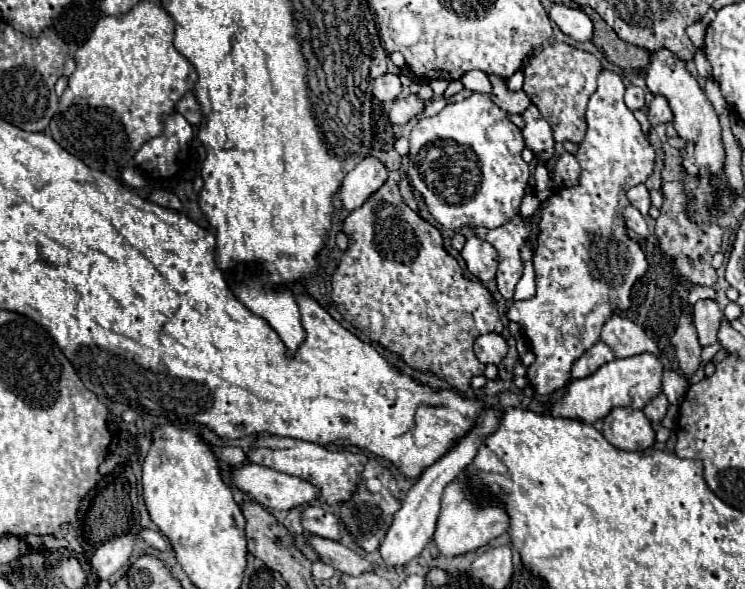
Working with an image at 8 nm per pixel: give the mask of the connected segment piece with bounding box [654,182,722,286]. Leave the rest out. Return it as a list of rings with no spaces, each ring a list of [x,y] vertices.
[[[664,182],[662,194],[664,194],[664,206],[660,208],[660,218],[656,220],[654,232],[660,240],[660,248],[676,260],[676,268],[674,268],[676,278],[686,276],[688,280],[692,280],[696,284],[712,286],[716,282],[716,270],[710,266],[710,262],[712,262],[712,256],[720,250],[722,228],[716,224],[712,224],[712,226],[694,224],[692,220],[686,218],[686,214],[684,214],[686,198],[684,198],[682,186],[678,182]]]

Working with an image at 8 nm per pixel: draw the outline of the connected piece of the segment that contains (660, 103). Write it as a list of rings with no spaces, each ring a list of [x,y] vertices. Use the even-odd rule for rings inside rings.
[[[654,96],[654,100],[648,104],[650,112],[648,112],[648,120],[652,124],[652,128],[656,124],[666,124],[672,120],[672,110],[668,106],[668,100],[664,96]]]

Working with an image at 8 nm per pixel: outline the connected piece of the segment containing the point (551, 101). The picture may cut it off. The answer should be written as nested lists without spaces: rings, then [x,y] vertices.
[[[548,44],[538,56],[530,58],[526,64],[526,78],[524,78],[524,92],[530,96],[532,104],[538,106],[542,116],[550,122],[554,140],[556,142],[574,142],[580,144],[584,140],[584,112],[588,98],[596,90],[596,78],[602,70],[600,60],[584,50],[578,50],[568,44]]]

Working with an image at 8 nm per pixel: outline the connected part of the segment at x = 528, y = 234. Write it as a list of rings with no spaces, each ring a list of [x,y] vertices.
[[[520,214],[512,218],[512,222],[488,230],[488,228],[472,228],[472,232],[492,244],[498,250],[498,272],[496,282],[500,294],[510,300],[514,296],[514,286],[522,276],[522,260],[520,260],[520,244],[526,238],[532,238],[532,222],[522,220]]]

